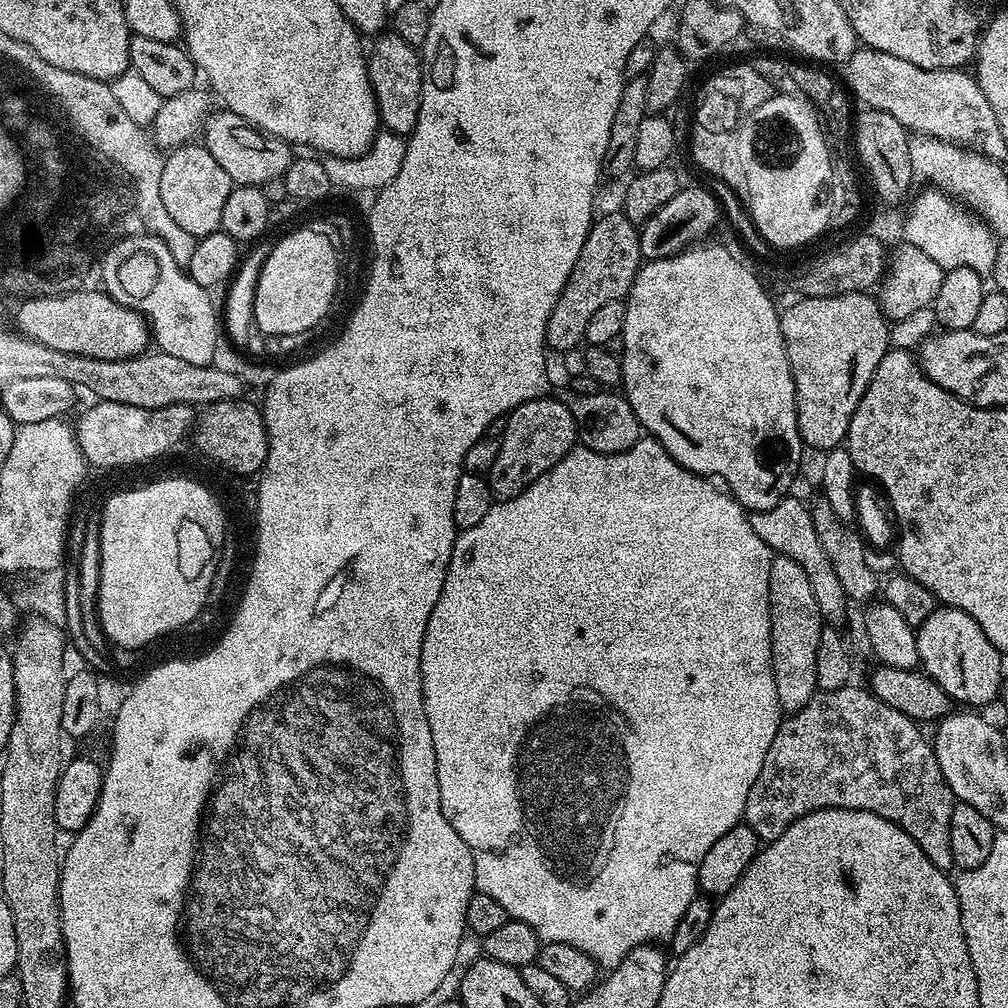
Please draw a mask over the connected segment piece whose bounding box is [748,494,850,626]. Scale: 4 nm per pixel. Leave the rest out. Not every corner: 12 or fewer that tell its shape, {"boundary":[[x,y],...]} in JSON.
{"boundary":[[795,494],[748,517],[777,556],[794,558],[821,617],[850,601],[823,552],[812,509]]}

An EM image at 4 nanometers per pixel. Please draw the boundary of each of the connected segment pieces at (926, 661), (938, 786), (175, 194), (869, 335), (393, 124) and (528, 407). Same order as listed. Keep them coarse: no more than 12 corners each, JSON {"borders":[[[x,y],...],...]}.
{"borders":[[[936,606],[916,628],[919,667],[953,702],[1000,695],[1002,654],[982,626]],[[867,687],[781,723],[743,823],[894,822],[945,870],[954,797],[929,737]],[[203,143],[164,157],[163,205],[197,238],[221,231],[233,187]],[[868,292],[780,312],[809,449],[845,443],[888,352]],[[395,34],[370,48],[380,123],[407,137],[418,122],[422,56]],[[571,407],[508,413],[487,481],[512,500],[577,447]]]}

